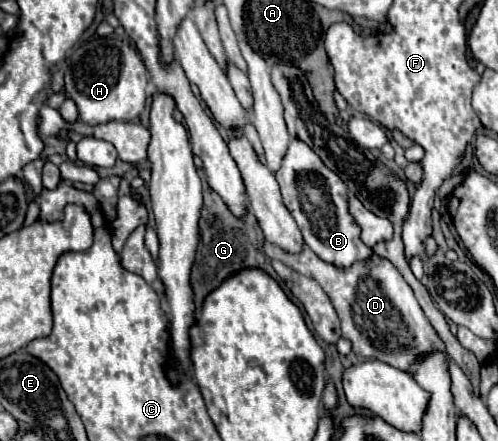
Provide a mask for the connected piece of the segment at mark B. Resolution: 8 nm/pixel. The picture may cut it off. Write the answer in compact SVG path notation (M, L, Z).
M291 138L289 148L285 152L285 158L281 162L281 170L275 174L281 198L287 210L293 214L305 244L325 262L333 262L333 266L341 266L341 270L347 270L353 266L353 262L361 262L373 254L365 242L361 242L361 228L357 222L353 222L353 216L349 214L349 200L343 178L325 166L321 158L305 142L299 138Z

